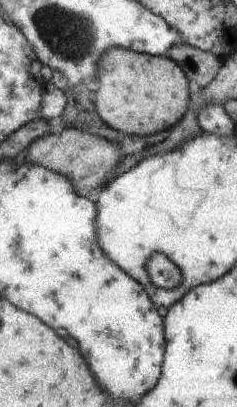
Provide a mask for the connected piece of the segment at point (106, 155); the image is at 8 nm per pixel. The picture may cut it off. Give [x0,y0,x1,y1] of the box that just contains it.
[27,129,127,197]

